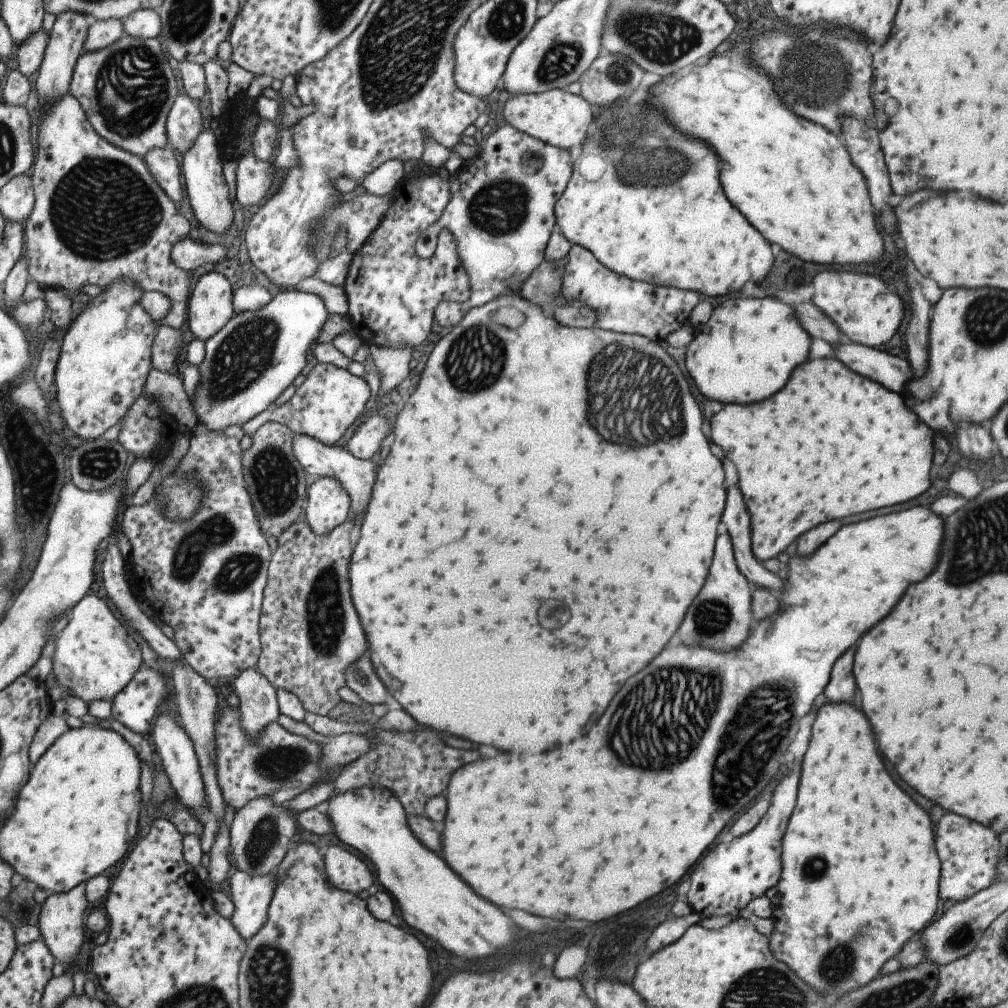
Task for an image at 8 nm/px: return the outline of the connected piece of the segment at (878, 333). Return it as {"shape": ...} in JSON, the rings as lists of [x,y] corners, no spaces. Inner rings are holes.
{"shape":[[[819,272],[811,280],[813,284],[813,304],[825,314],[826,318],[839,328],[839,332],[849,340],[863,346],[886,344],[897,332],[901,322],[901,300],[885,292],[885,284],[869,274],[857,272]]]}

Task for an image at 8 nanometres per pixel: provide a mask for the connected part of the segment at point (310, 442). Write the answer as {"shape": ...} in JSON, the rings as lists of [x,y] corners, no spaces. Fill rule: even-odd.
{"shape":[[[297,434],[293,438],[291,450],[293,450],[293,456],[299,460],[305,475],[313,476],[313,478],[328,476],[329,478],[335,478],[341,484],[341,488],[349,495],[349,518],[355,520],[357,516],[361,516],[365,512],[365,506],[367,506],[367,502],[369,502],[369,497],[371,496],[373,482],[375,482],[375,474],[377,474],[377,469],[380,467],[380,462],[376,458],[358,459],[351,456],[341,446],[328,447],[314,438]]]}

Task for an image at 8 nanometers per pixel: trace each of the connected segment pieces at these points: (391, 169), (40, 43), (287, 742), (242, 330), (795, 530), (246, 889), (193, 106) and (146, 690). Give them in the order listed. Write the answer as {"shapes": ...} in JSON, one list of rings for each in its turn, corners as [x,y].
{"shapes":[[[[398,160],[385,161],[371,174],[364,176],[360,182],[361,188],[369,194],[383,196],[395,190],[403,175],[403,163]]],[[[43,28],[33,32],[27,40],[19,42],[16,52],[17,70],[25,78],[32,80],[38,71],[49,34]]],[[[225,706],[218,710],[215,720],[215,776],[221,788],[223,804],[233,812],[243,808],[253,798],[269,798],[275,806],[295,798],[301,792],[311,790],[319,782],[337,779],[340,766],[321,768],[321,746],[308,738],[287,732],[277,721],[267,724],[257,738],[247,738],[239,726],[239,706]]],[[[289,290],[278,292],[263,306],[263,310],[239,312],[221,326],[211,338],[204,342],[203,362],[195,365],[200,380],[196,383],[194,397],[188,399],[196,424],[203,424],[207,430],[223,430],[227,426],[241,426],[266,408],[272,408],[277,396],[293,382],[299,380],[299,372],[307,364],[307,350],[312,349],[315,340],[327,320],[327,310],[323,300],[311,293]]],[[[817,358],[817,360],[807,360],[807,362],[799,364],[799,368],[795,368],[791,372],[783,390],[775,392],[775,396],[769,396],[767,400],[763,400],[759,404],[747,404],[747,406],[727,404],[727,406],[723,406],[711,418],[711,428],[709,428],[709,438],[715,442],[715,446],[719,446],[723,450],[725,458],[733,462],[733,466],[737,470],[737,486],[741,488],[743,501],[748,512],[753,512],[753,514],[749,514],[751,520],[753,520],[750,528],[750,543],[753,556],[760,562],[775,558],[799,534],[815,528],[817,524],[821,524],[825,520],[831,520],[831,518],[841,520],[841,518],[855,516],[855,514],[861,514],[861,512],[903,504],[903,502],[919,496],[921,492],[925,492],[929,488],[929,470],[931,468],[931,456],[933,456],[931,436],[933,434],[929,432],[929,428],[915,420],[915,416],[903,406],[903,400],[897,394],[885,390],[881,384],[877,384],[869,378],[863,378],[863,376],[847,370],[839,360],[833,360],[833,358],[823,358],[823,360]]],[[[231,869],[227,880],[233,903],[229,922],[246,943],[263,928],[261,924],[267,918],[267,907],[275,890],[275,871],[249,876],[241,870]]],[[[185,93],[177,94],[173,106],[167,113],[164,127],[166,145],[185,154],[185,150],[189,150],[191,142],[199,136],[202,129],[197,102],[191,100]]],[[[153,668],[137,670],[125,688],[112,698],[109,718],[135,734],[145,735],[153,714],[168,694],[165,678],[165,674],[159,674]]]]}

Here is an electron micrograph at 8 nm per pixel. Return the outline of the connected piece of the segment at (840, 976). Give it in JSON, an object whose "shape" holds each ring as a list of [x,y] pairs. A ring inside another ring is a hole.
{"shape":[[[823,704],[817,712],[817,718],[811,726],[811,738],[807,744],[807,752],[803,756],[799,788],[797,788],[797,804],[793,808],[787,821],[783,838],[781,838],[781,874],[775,884],[775,896],[770,899],[771,919],[773,930],[768,936],[769,952],[783,962],[815,992],[823,994],[825,1006],[831,1006],[835,1000],[845,996],[849,991],[854,991],[870,983],[881,972],[881,966],[896,956],[907,940],[917,936],[921,930],[932,922],[943,908],[937,896],[937,882],[939,882],[940,862],[935,848],[933,848],[933,832],[927,814],[889,778],[885,772],[877,750],[873,748],[871,728],[857,708],[849,704]]]}

